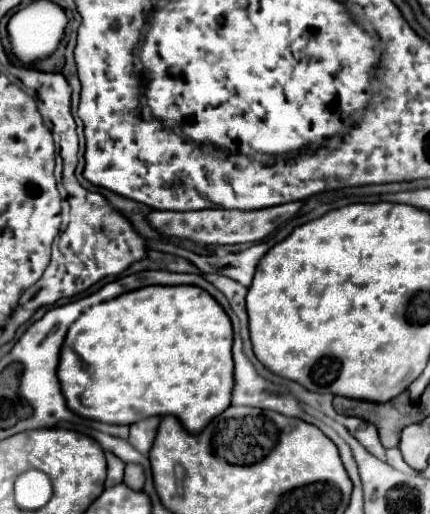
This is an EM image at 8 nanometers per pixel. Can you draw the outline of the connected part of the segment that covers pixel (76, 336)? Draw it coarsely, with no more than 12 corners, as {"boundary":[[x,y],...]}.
{"boundary":[[194,285],[70,325],[68,409],[112,425],[230,405],[232,325]]}

